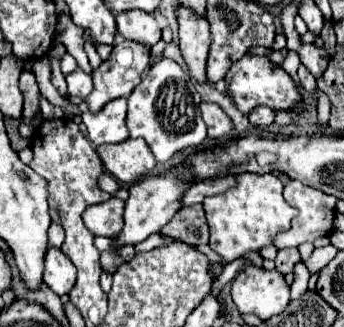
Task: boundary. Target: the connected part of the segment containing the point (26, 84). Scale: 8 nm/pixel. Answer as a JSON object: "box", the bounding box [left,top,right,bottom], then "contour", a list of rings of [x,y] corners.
{"box":[18,71,40,119],"contour":[[[28,71],[20,75],[18,83],[20,83],[20,91],[24,95],[22,119],[28,119],[28,117],[32,117],[38,111],[38,93],[40,93],[40,89],[38,89],[38,83],[36,83],[34,75],[28,73]]]}

